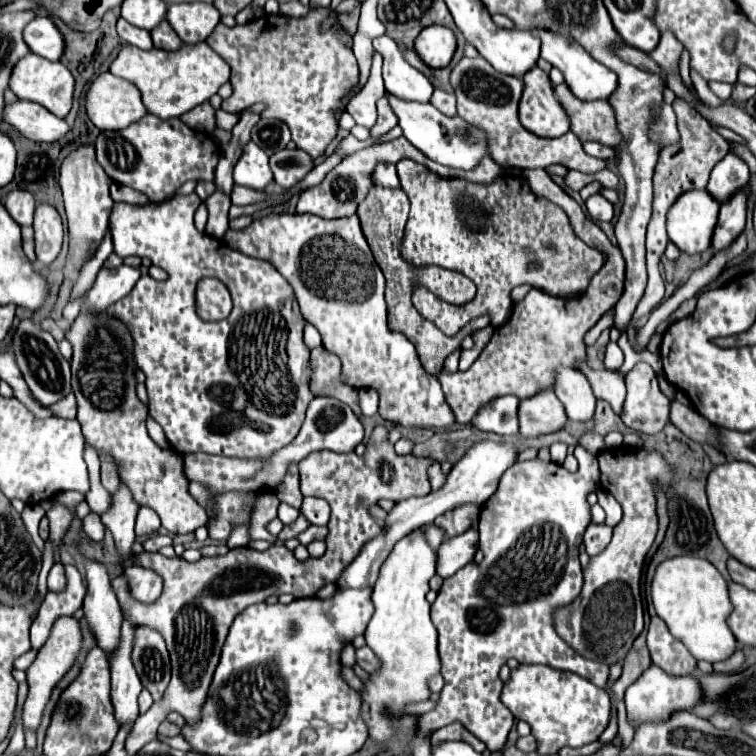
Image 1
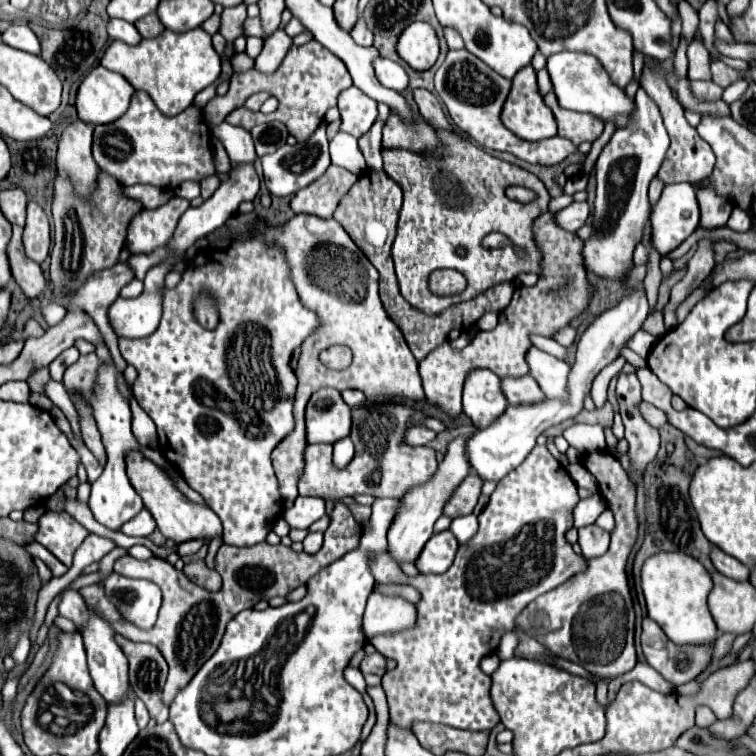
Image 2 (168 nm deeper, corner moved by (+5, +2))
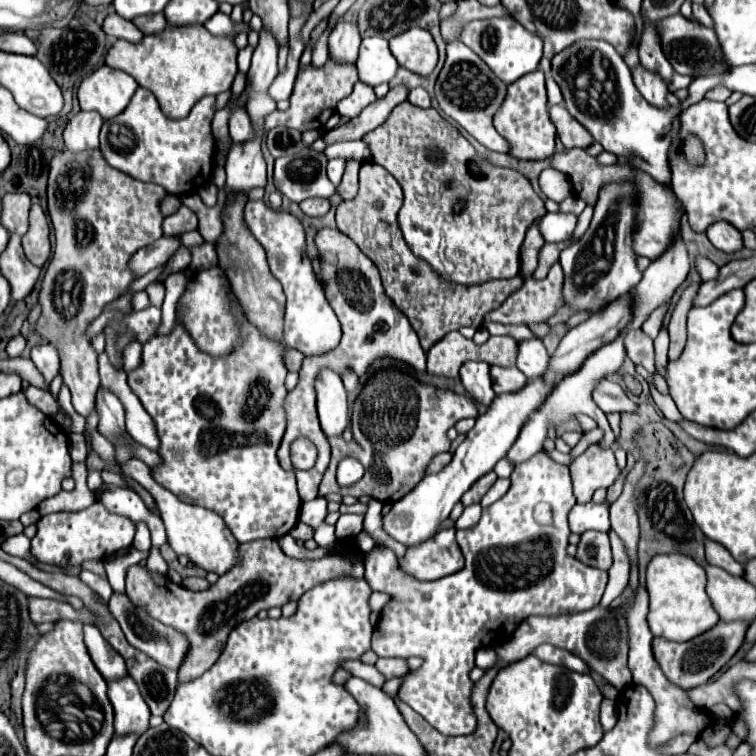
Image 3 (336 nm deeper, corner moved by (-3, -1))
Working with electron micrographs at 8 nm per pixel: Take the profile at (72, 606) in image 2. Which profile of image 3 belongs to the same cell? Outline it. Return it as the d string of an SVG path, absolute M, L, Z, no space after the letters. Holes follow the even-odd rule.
M84 625L84 643L88 647L88 653L92 661L96 663L98 671L104 675L104 679L116 679L120 675L126 675L126 665L122 655L104 641L100 629L96 625Z

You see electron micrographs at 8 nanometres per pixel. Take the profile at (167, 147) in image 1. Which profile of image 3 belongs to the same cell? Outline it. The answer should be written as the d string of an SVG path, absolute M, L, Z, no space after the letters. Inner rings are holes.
M138 87L126 111L110 123L104 121L100 131L100 151L108 165L128 173L130 177L156 183L172 195L190 193L196 191L212 173L216 141L210 125L214 113L216 97L204 97L192 107L188 117L172 121L160 111L152 91Z

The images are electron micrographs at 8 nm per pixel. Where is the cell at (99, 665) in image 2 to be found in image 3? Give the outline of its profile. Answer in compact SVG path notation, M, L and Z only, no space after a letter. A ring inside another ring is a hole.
M130 675L108 681L108 697L116 715L116 735L126 735L128 731L136 731L138 735L142 735L148 729L150 709Z

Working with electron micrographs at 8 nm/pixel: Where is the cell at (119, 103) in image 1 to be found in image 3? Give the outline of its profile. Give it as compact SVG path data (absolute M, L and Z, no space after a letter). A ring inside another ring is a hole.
M102 65L80 83L78 101L84 111L98 111L108 121L128 107L136 89L138 83L128 73Z

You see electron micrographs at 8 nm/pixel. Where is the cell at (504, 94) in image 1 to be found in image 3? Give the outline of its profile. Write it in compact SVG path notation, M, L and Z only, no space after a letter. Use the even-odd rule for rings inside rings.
M448 43L446 47L446 65L440 71L440 77L436 81L436 99L440 103L440 109L452 117L460 127L464 127L478 143L492 151L502 151L508 153L510 145L502 135L496 131L492 119L496 111L502 107L504 97L506 97L506 83L500 81L492 69L476 57L470 47L464 43Z

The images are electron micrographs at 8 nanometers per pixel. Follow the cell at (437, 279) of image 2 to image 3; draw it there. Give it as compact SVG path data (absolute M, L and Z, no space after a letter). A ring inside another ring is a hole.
M366 161L360 167L360 191L354 199L342 201L336 211L338 229L348 235L360 251L372 259L382 275L382 283L386 295L394 301L394 305L408 317L410 325L416 329L422 349L428 351L434 343L438 343L448 331L460 327L482 327L484 317L500 307L514 291L522 287L520 277L498 279L482 283L480 287L440 287L436 283L436 275L429 271L429 265L421 259L416 259L408 247L398 227L398 211L402 207L404 195L398 181L384 171L384 167ZM376 203L380 207L376 207ZM408 281L408 283L406 283ZM426 319L426 323L424 323Z

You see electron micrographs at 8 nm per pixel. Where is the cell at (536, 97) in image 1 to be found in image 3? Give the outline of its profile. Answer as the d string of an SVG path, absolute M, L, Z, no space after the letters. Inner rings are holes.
M532 71L508 85L508 95L498 115L494 117L498 133L510 141L512 155L518 159L546 159L552 155L556 145L556 127L548 115L545 76L542 71Z

